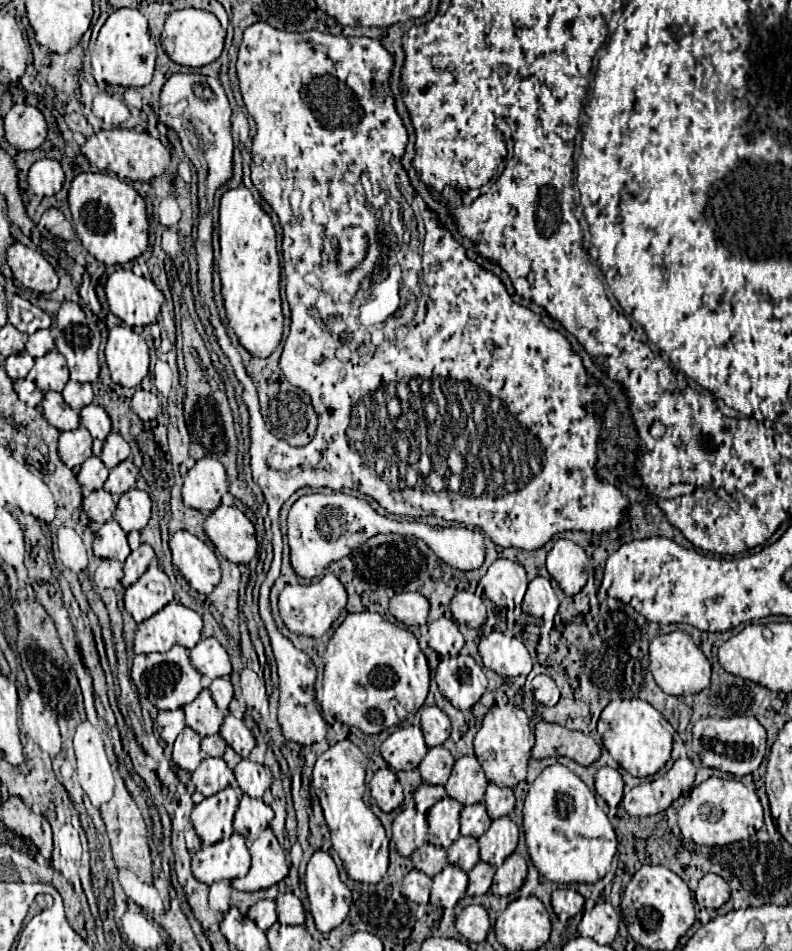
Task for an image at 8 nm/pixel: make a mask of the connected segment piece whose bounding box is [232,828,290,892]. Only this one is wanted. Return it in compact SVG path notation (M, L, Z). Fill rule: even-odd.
M266 828L250 846L252 866L244 878L232 880L232 886L242 892L254 892L270 888L288 876L286 852L278 844L274 832Z

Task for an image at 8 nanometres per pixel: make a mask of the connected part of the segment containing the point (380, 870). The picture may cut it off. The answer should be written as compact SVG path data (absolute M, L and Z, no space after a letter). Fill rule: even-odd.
M342 740L330 746L314 764L312 788L318 796L330 836L332 846L338 852L348 878L362 884L378 884L389 866L389 839L382 822L364 804L362 796L366 790L366 756L350 740Z

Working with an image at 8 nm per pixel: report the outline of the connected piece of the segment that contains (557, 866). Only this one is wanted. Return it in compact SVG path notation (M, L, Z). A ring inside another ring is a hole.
M564 764L548 766L530 786L524 800L524 834L538 872L558 884L596 882L610 870L616 854L616 834L598 808L590 788Z

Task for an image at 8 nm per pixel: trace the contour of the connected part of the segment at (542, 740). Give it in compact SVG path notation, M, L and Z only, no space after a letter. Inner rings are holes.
M538 722L534 732L536 732L536 750L534 750L536 754L532 758L546 758L548 750L540 750L540 748L548 748L548 746L552 746L558 756L568 756L584 766L600 758L600 746L588 734L550 722ZM538 752L542 752L542 756L538 756Z

